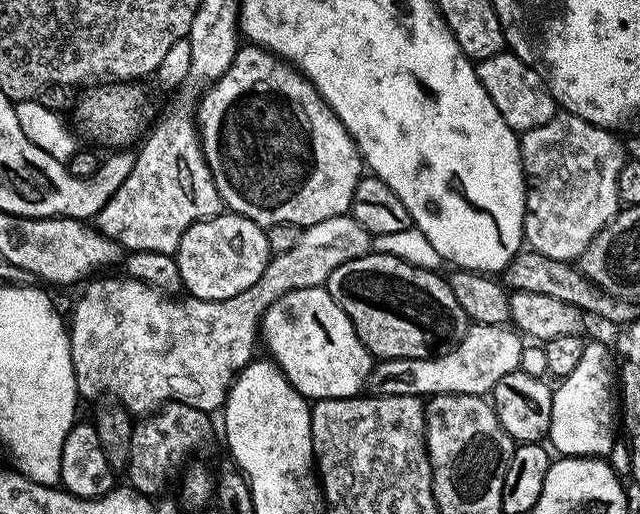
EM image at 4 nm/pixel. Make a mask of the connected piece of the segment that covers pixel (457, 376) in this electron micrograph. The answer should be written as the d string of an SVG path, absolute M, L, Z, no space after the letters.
M470 323L465 337L441 356L378 359L367 388L374 396L485 396L492 393L499 378L520 369L522 347L522 337L512 327Z

